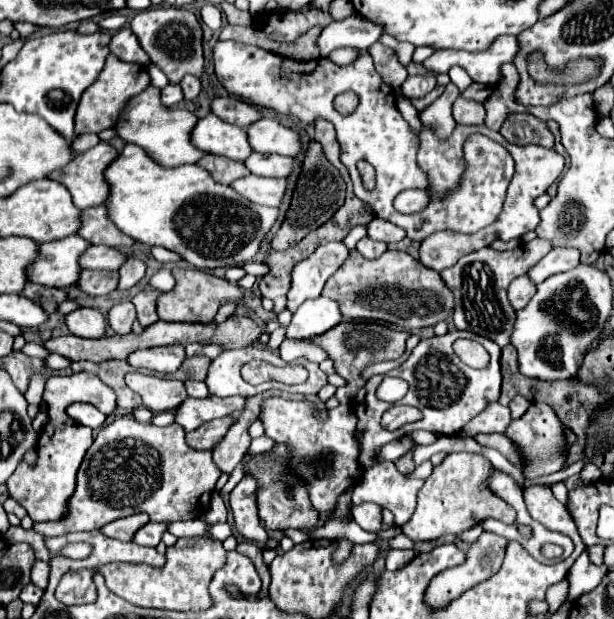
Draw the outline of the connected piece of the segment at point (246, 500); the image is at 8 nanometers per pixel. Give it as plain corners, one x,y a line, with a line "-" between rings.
243,477
241,483
231,491
229,505
231,505
231,511
235,515
235,527
237,527
237,531
245,539
263,545
269,535
261,527
261,523
257,521
257,505
255,505
253,489
255,489
253,479
251,477

